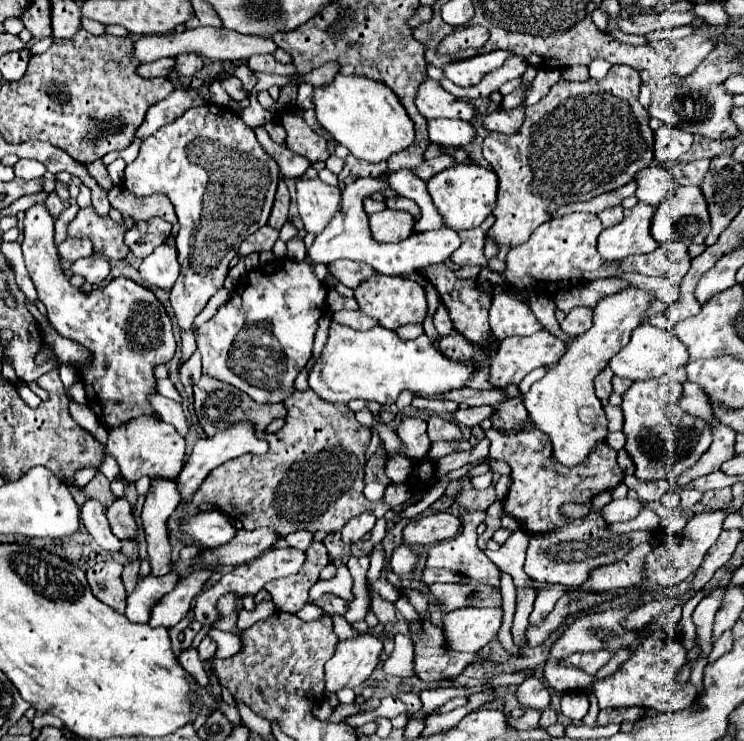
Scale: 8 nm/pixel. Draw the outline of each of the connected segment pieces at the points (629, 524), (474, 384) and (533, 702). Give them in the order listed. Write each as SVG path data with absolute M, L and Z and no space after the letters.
M643 509L639 515L625 522L612 523L607 525L607 529L614 533L630 533L632 531L649 531L660 527L660 517L653 511Z
M481 368L480 371L476 371L472 376L472 379L466 383L466 387L470 387L478 390L493 390L494 388L488 381L488 368Z
M526 679L518 691L516 691L516 699L522 705L522 709L546 709L550 703L550 691L546 689L546 685L540 679Z

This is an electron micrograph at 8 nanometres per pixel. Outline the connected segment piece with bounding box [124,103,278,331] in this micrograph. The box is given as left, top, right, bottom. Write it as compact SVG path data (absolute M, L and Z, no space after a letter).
M210 103L190 107L180 119L164 125L160 131L142 141L136 161L124 169L124 187L136 197L166 195L176 209L180 221L178 231L178 263L180 277L170 291L170 303L182 331L194 327L194 319L206 307L210 297L222 289L230 269L230 261L236 257L236 247L254 231L268 223L274 193L278 185L278 165L256 141L254 131L230 107L212 107Z

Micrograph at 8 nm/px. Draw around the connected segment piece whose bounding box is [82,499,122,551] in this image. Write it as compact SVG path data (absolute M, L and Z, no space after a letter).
M86 499L84 505L82 505L82 521L84 521L84 527L88 529L88 533L94 537L94 541L102 549L106 549L106 551L120 551L122 541L112 535L104 511L106 511L106 507L100 505L100 501Z

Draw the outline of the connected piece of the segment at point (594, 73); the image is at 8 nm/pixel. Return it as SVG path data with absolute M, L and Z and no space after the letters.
M594 59L592 63L590 63L590 77L594 77L594 79L602 79L604 75L608 75L608 69L610 69L612 65L608 63L608 61L604 61L604 59Z

